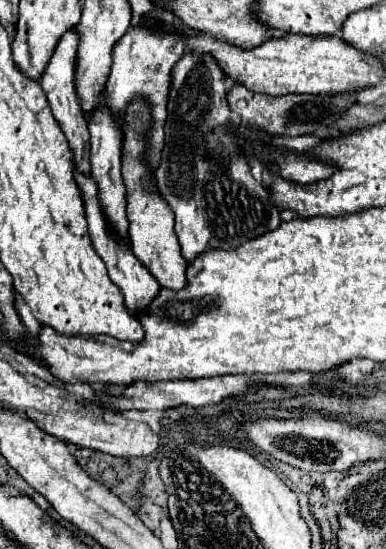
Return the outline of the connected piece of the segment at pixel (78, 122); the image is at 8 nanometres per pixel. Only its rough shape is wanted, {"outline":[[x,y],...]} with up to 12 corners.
{"outline":[[72,28],[40,78],[54,118],[90,172],[88,120],[74,88],[78,32]]}

